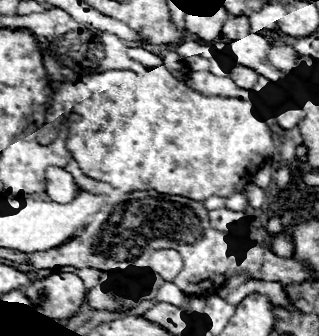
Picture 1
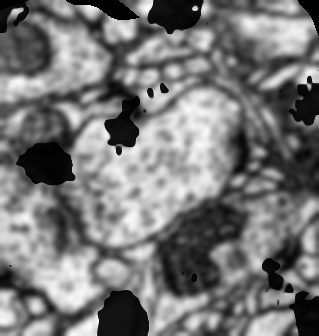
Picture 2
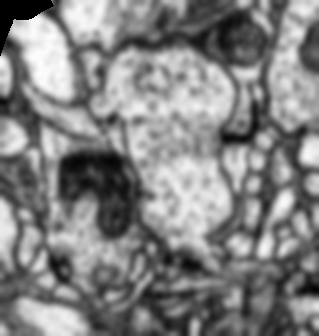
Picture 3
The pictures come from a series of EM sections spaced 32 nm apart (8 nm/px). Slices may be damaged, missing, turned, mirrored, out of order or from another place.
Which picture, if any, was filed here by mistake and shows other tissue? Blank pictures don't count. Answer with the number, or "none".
none

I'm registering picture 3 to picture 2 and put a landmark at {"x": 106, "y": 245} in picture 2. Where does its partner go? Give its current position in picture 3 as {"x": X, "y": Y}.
{"x": 114, "y": 61}

